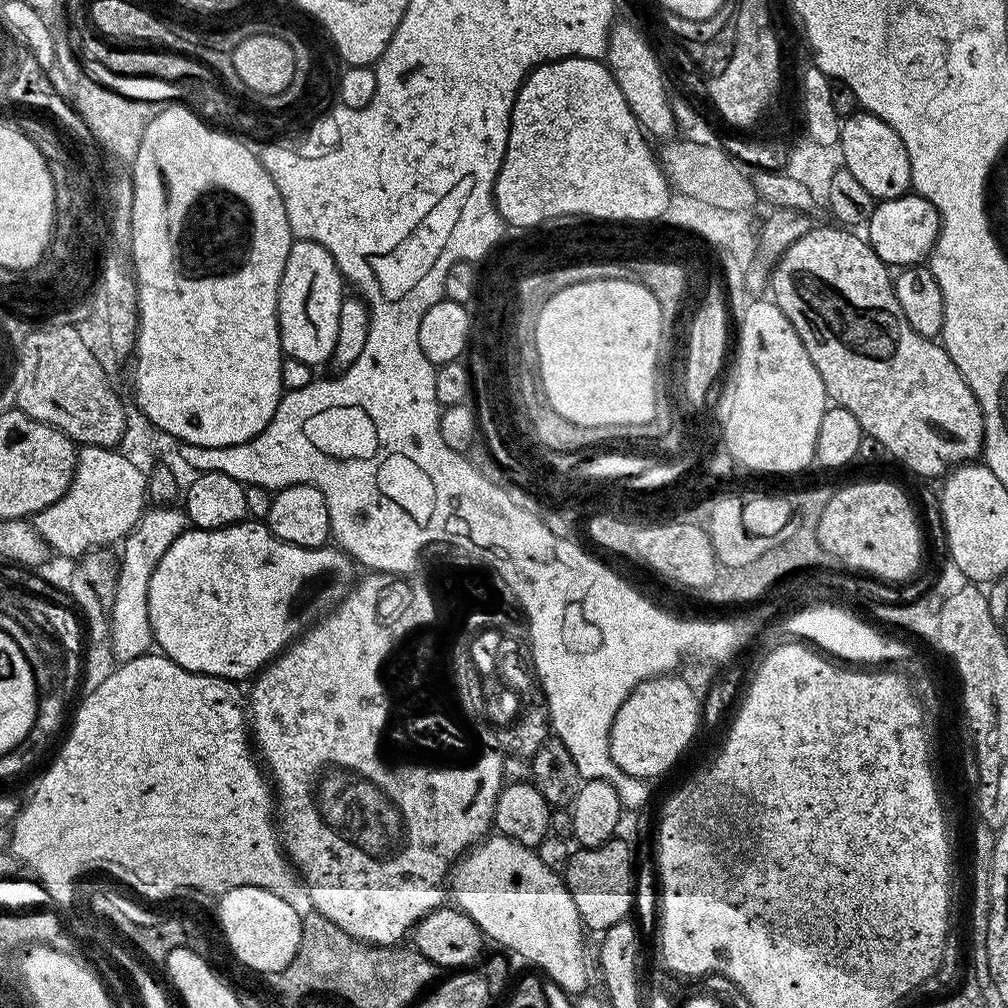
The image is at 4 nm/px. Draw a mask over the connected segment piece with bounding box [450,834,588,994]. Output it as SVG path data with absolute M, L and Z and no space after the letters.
M499 834L489 835L455 865L450 880L450 896L451 899L452 896L456 899L455 907L465 912L491 943L493 940L494 943L509 948L504 949L509 953L517 952L534 967L541 968L551 983L557 984L569 994L580 994L587 989L584 988L588 984L588 960L584 957L586 929L563 879L549 870L533 849Z

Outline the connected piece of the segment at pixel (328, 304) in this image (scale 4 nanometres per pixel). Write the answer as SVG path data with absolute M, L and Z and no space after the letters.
M293 239L290 246L290 258L286 258L286 270L278 290L278 326L280 327L280 347L285 356L298 358L313 366L331 361L332 351L338 342L338 310L346 295L346 281L336 268L334 258L326 246L313 240Z

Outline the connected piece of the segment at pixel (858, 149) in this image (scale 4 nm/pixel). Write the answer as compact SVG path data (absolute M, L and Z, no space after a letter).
M860 110L849 116L840 125L839 147L844 159L843 167L854 174L855 180L870 194L873 200L893 200L899 196L909 195L912 188L910 178L910 158L906 154L906 146L882 118L871 116L869 112Z

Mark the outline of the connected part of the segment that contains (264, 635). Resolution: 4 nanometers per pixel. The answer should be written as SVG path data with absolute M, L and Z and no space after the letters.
M241 522L231 524L228 528L181 531L174 546L170 546L170 550L166 550L166 554L162 554L162 562L158 562L158 566L150 578L148 601L150 602L150 626L155 647L178 666L191 672L201 672L203 676L217 676L233 682L244 682L247 676L255 677L261 668L267 666L271 660L275 660L293 640L303 636L313 624L327 616L352 591L354 587L352 568L354 569L352 557L347 552L341 552L339 547L303 548L287 544L279 540L264 522Z

